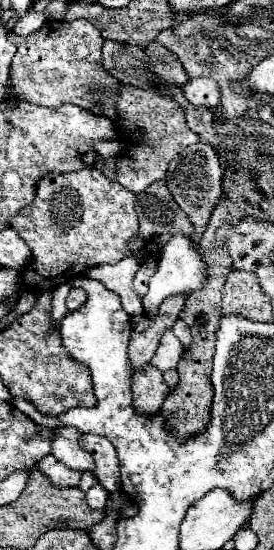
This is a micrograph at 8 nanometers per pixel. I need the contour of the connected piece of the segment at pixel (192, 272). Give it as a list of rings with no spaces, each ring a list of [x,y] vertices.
[[[174,235],[164,247],[162,247],[162,253],[160,253],[160,265],[158,265],[158,271],[152,275],[150,279],[150,291],[146,293],[144,297],[144,311],[150,319],[156,317],[156,311],[160,307],[160,303],[168,297],[168,295],[176,295],[176,293],[182,293],[182,291],[196,291],[200,289],[204,283],[206,283],[206,271],[204,271],[204,263],[198,255],[198,251],[190,245],[188,237],[184,235]]]

